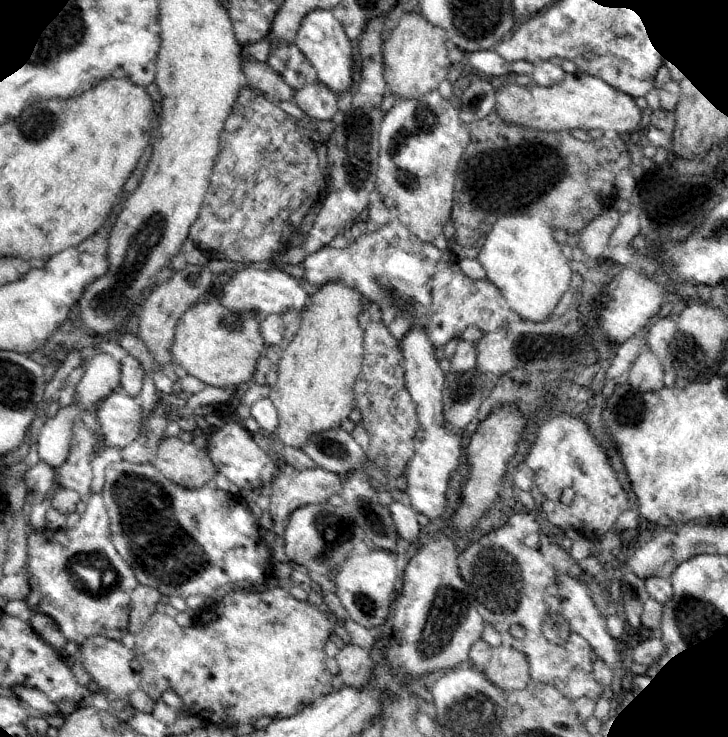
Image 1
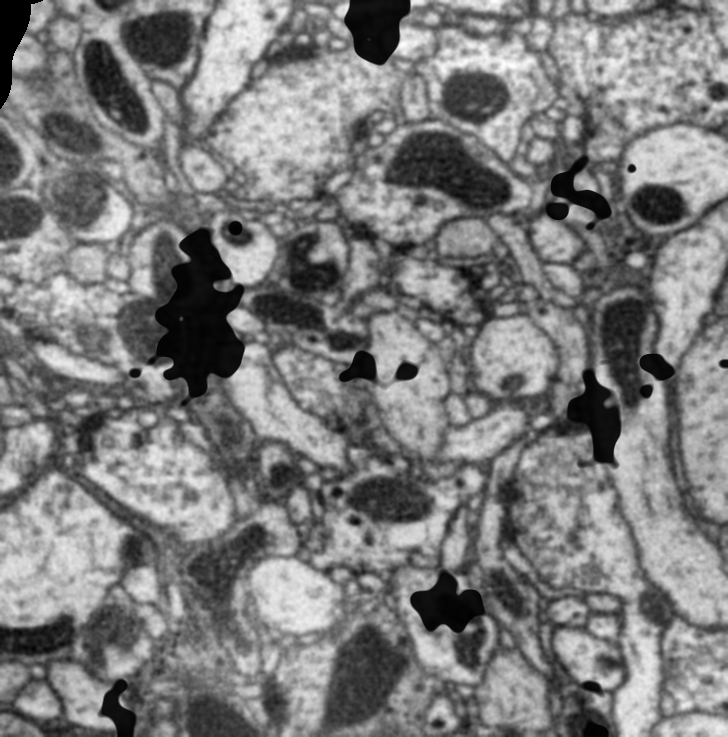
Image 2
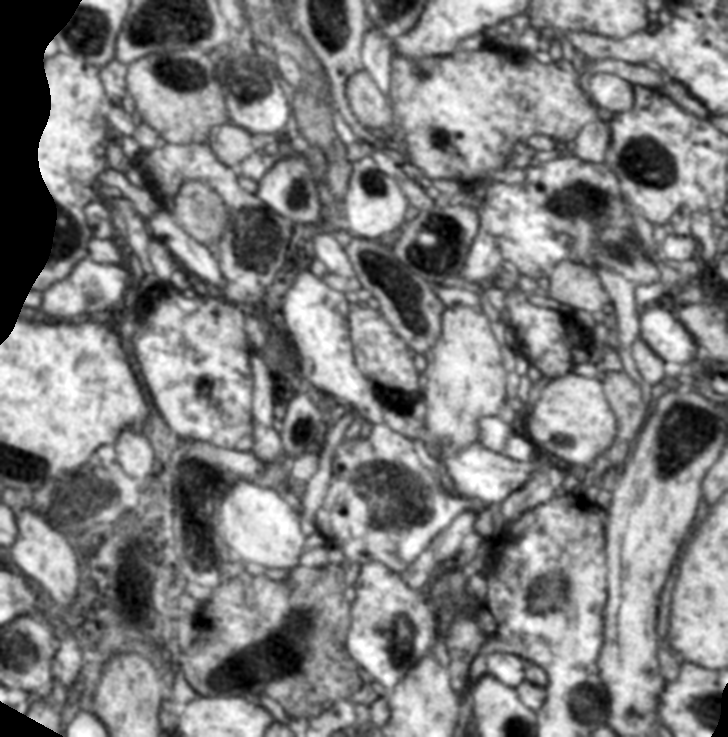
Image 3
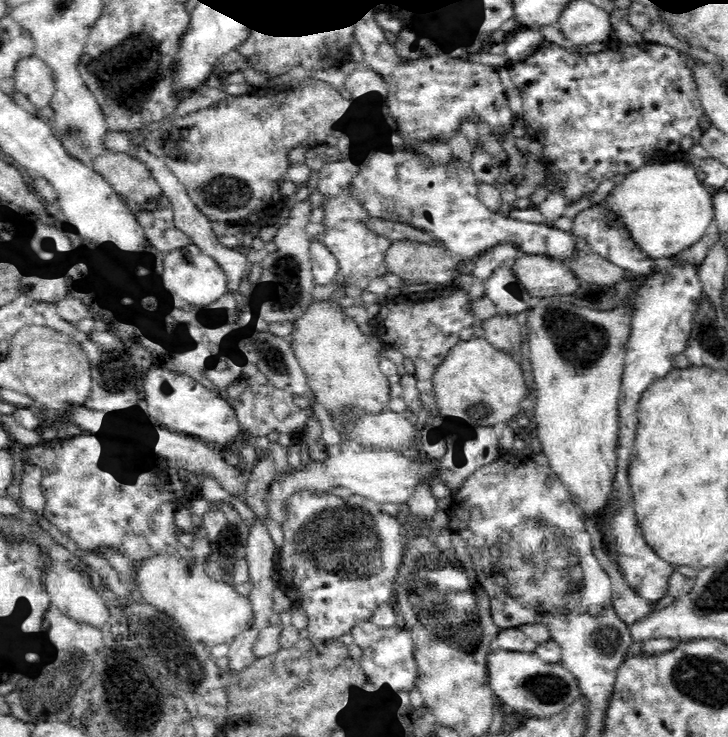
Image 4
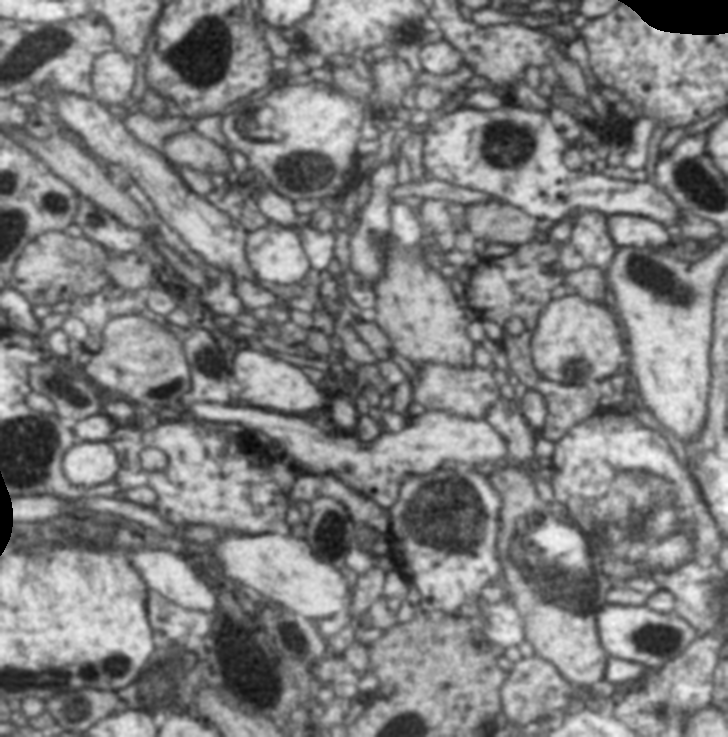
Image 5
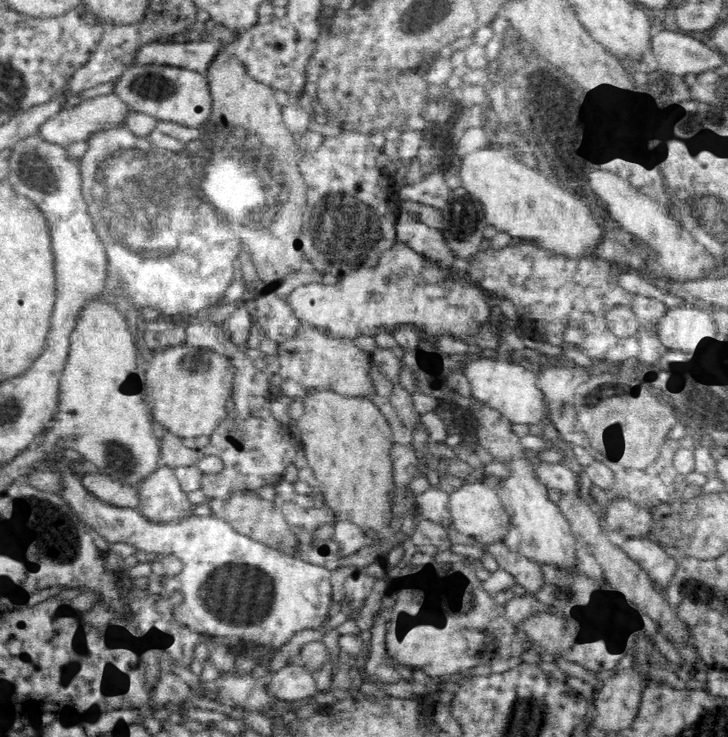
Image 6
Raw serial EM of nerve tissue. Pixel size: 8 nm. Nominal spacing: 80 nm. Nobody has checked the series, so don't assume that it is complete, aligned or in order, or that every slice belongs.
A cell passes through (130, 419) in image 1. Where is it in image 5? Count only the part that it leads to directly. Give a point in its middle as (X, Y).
(624, 230)

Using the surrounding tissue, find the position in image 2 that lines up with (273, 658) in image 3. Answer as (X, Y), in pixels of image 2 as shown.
(353, 703)

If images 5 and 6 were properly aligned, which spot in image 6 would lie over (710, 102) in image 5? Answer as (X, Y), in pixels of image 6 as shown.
(30, 609)

